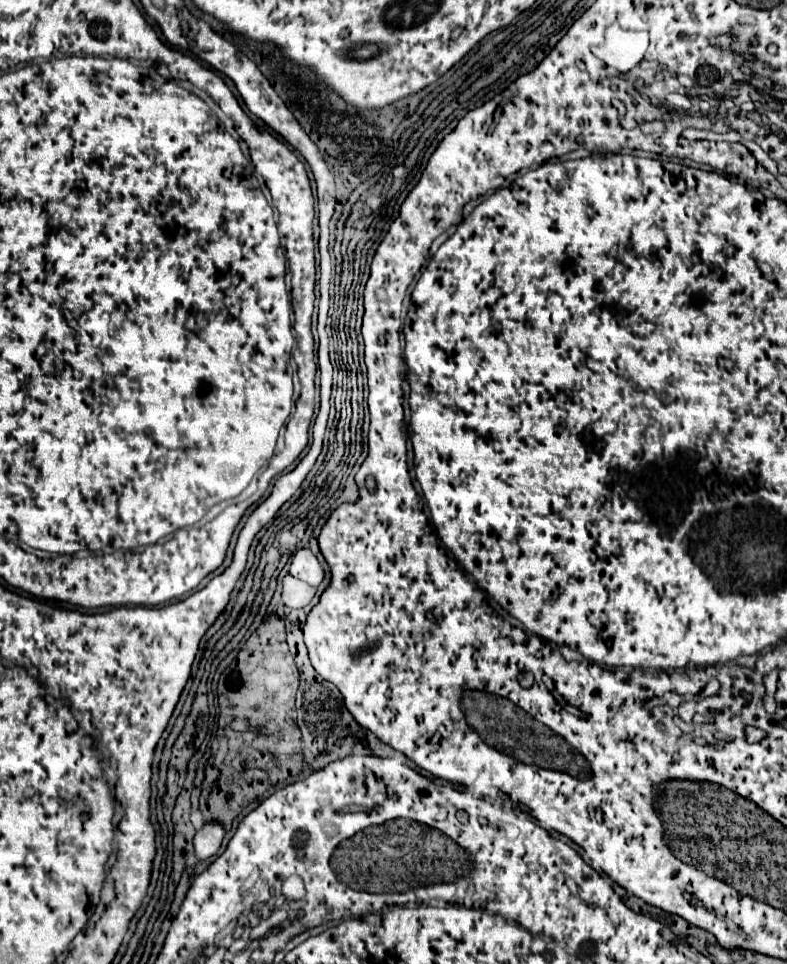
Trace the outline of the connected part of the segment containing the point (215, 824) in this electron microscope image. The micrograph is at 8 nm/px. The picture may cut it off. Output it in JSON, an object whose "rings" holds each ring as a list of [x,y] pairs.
{"rings":[[[207,821],[193,839],[195,845],[195,855],[197,859],[207,859],[211,855],[215,855],[221,847],[221,841],[225,837],[225,827],[221,821]]]}

